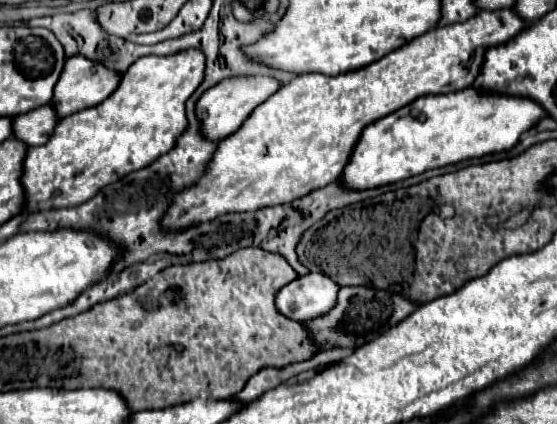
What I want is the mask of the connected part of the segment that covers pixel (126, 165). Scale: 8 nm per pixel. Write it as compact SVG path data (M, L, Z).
M182 50L170 56L144 56L134 62L122 76L120 86L98 106L84 108L76 114L62 118L44 146L34 146L28 150L24 160L22 186L26 190L26 210L30 214L42 208L68 208L78 206L98 194L104 186L122 180L138 168L146 168L158 156L174 148L174 140L186 130L186 100L204 80L206 58L202 50Z

